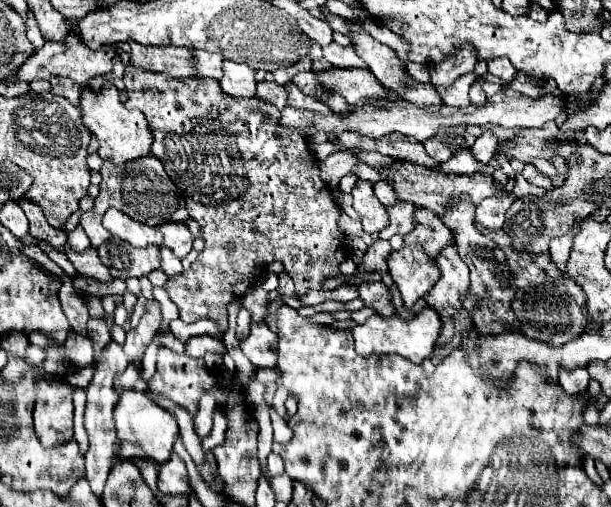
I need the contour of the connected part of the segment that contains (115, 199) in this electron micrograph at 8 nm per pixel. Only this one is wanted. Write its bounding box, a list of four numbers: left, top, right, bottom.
[79,155,189,249]

